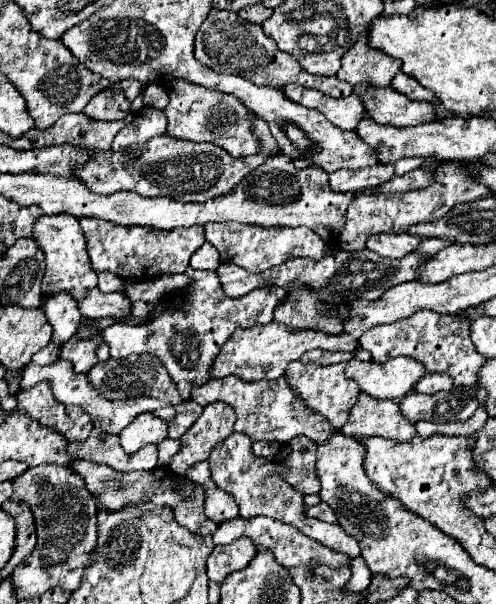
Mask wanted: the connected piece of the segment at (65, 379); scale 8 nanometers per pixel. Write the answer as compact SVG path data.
M56 360L54 364L48 364L48 366L34 366L34 364L28 364L22 372L22 378L20 378L20 388L22 390L28 390L40 382L48 382L52 386L52 392L54 392L54 398L60 402L60 404L66 404L66 406L80 406L92 420L94 428L104 428L104 432L108 434L118 434L122 432L138 414L142 412L154 412L156 416L160 416L162 420L170 422L172 416L174 416L174 408L166 402L158 402L154 398L128 398L128 400L116 400L116 402L110 402L110 400L104 400L94 388L92 384L88 382L86 374L76 374L72 370L72 364L66 362L66 360Z

